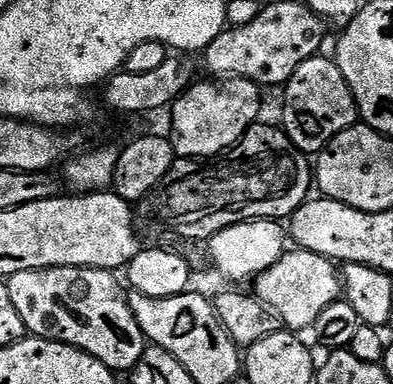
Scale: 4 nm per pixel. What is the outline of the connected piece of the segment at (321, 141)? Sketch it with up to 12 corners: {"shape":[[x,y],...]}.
{"shape":[[315,55],[285,92],[283,131],[319,154],[358,123],[336,59]]}

